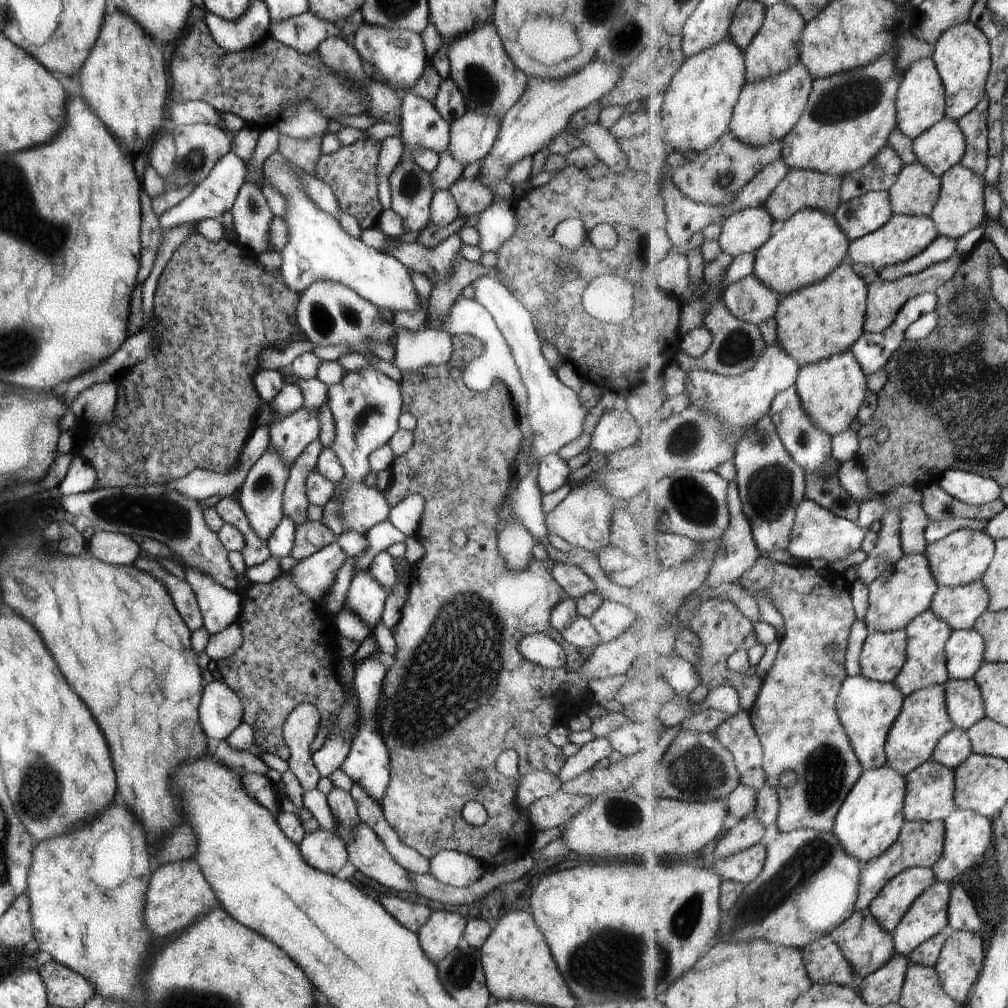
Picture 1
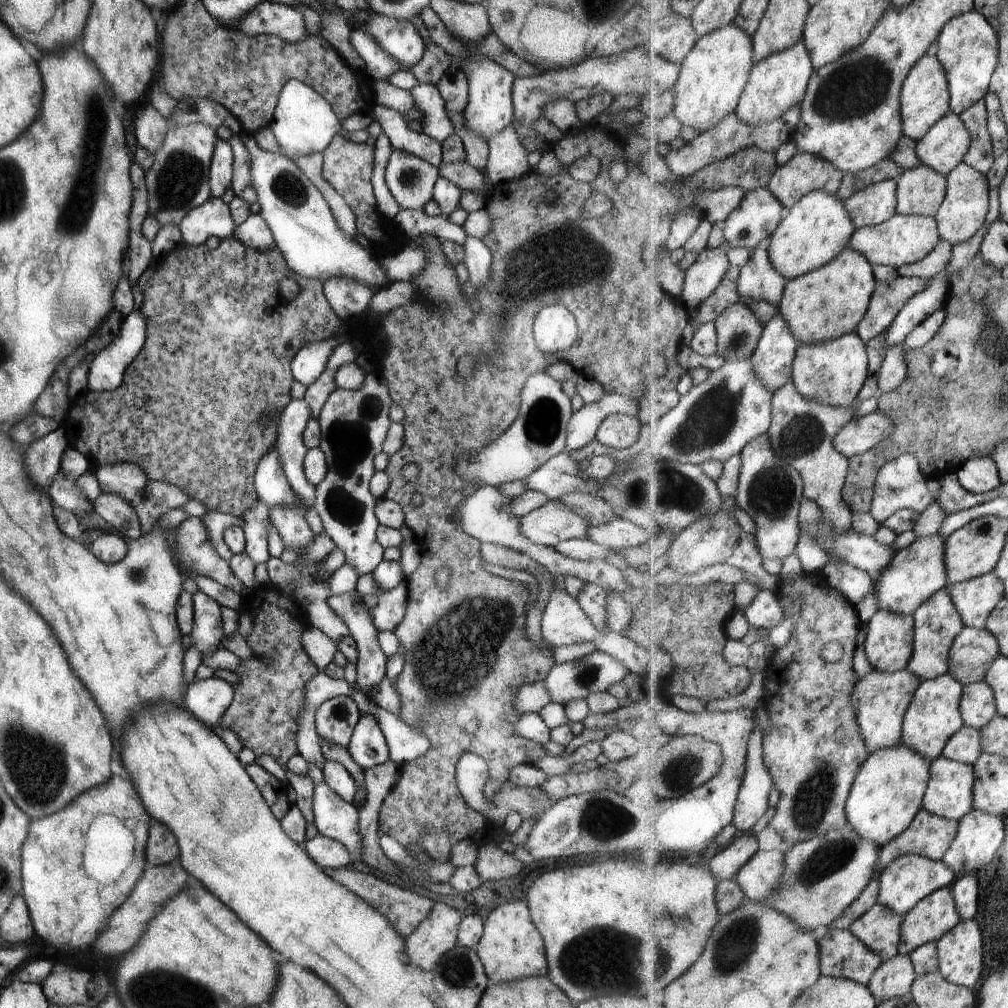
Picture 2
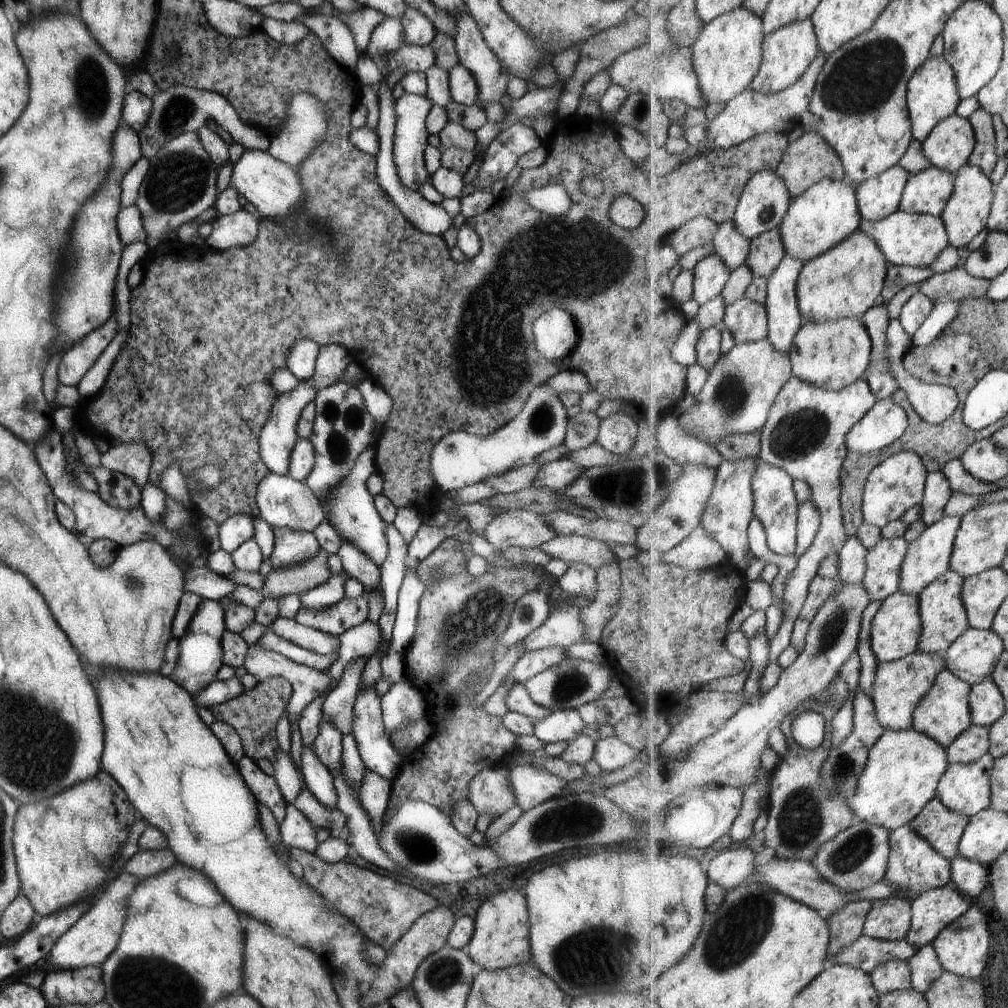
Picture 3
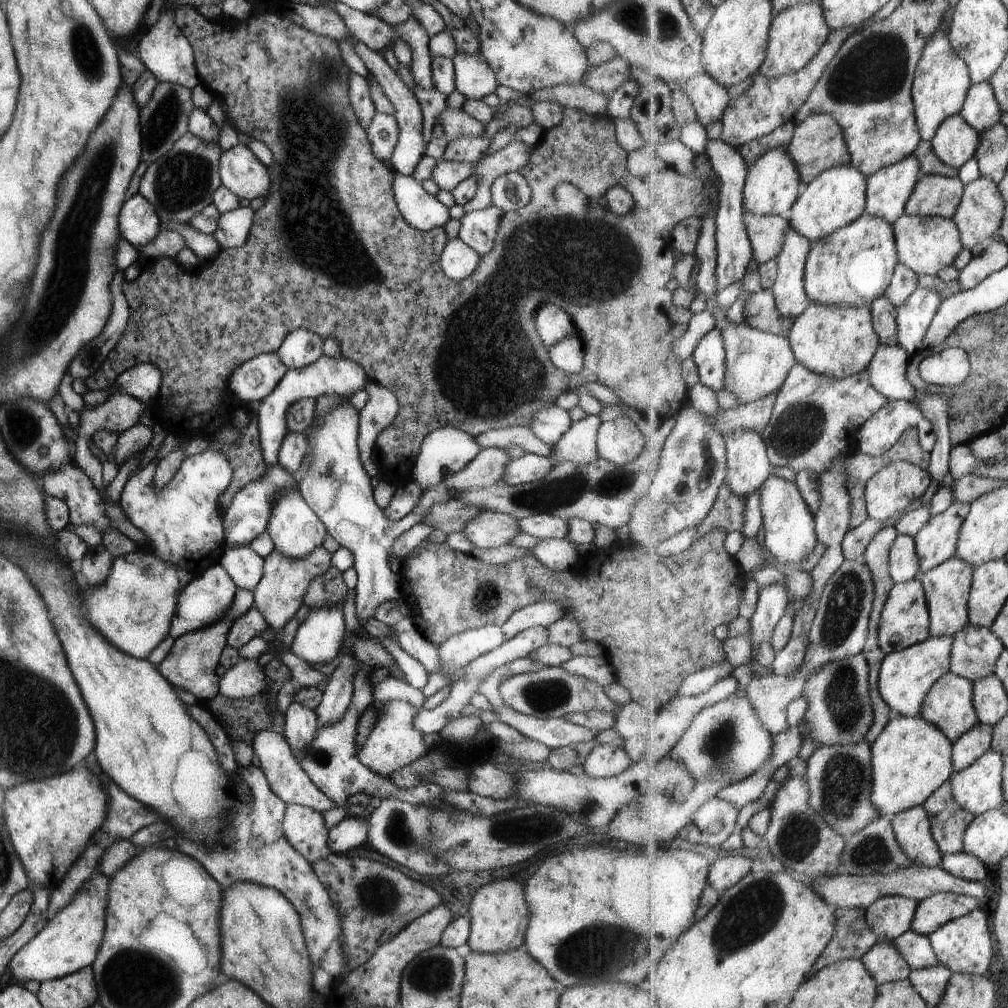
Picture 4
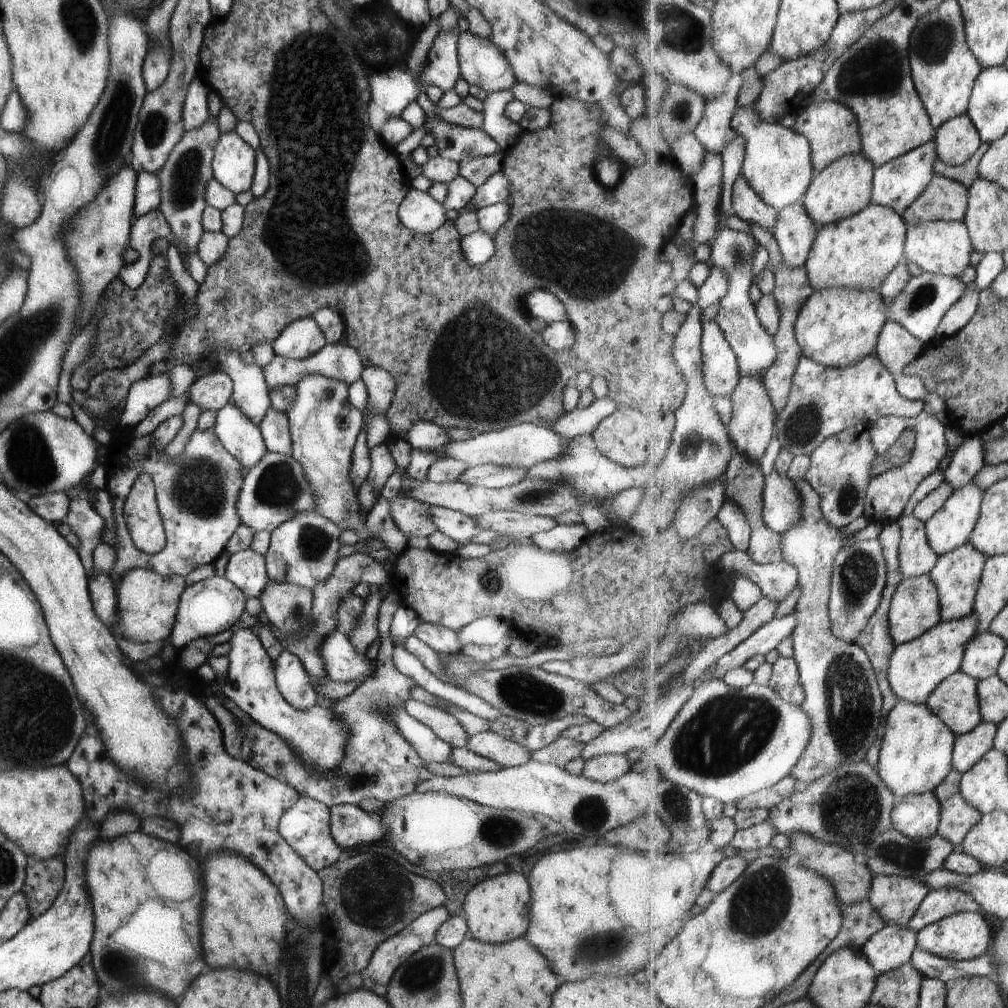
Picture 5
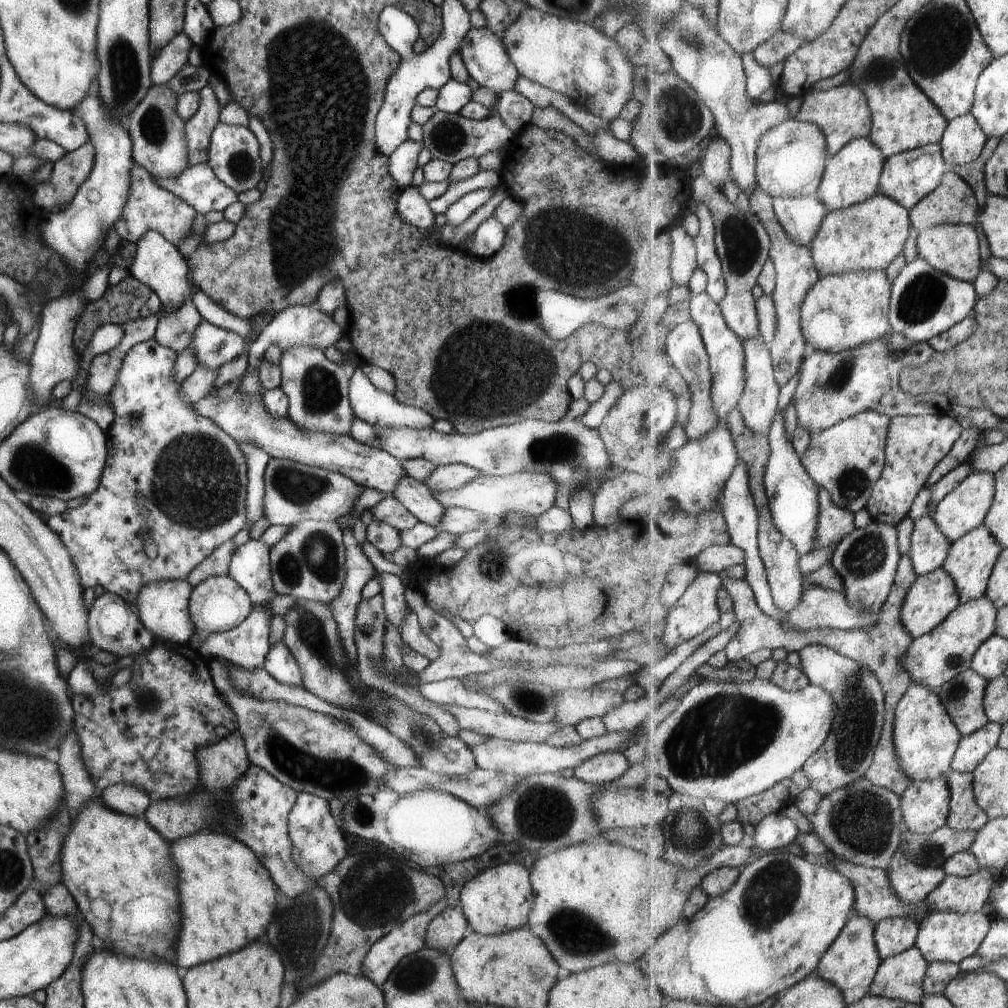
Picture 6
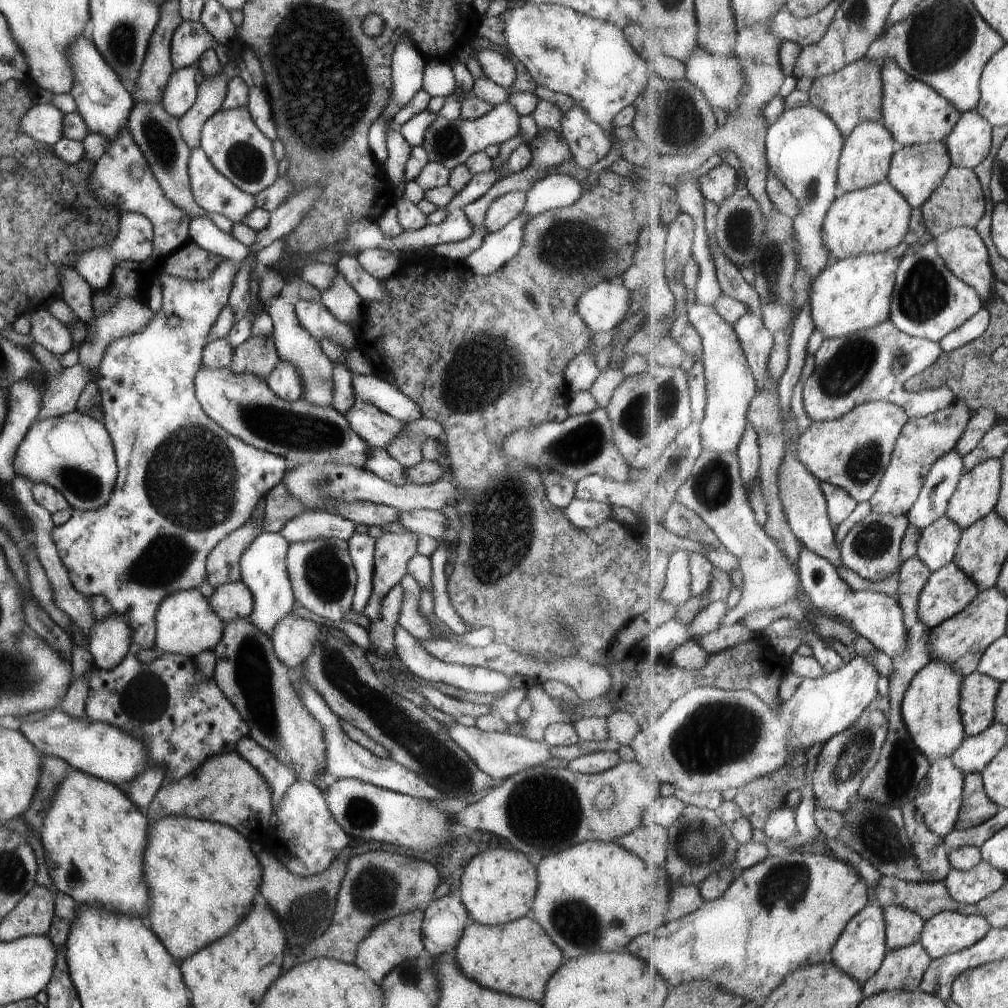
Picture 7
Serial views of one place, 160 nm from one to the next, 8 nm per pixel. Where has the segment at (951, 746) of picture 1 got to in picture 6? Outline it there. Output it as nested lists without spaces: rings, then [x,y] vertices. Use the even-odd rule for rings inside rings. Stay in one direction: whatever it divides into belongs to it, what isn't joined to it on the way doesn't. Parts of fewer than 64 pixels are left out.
[[[989,722],[981,731],[965,737],[953,760],[952,771],[974,773],[985,758],[999,747],[1003,725]]]

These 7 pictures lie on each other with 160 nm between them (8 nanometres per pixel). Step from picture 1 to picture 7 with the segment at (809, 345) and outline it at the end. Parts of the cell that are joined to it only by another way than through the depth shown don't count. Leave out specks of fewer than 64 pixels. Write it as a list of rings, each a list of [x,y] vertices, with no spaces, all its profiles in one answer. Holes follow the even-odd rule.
[[[889,180],[870,188],[841,193],[824,224],[825,246],[831,252],[828,265],[861,254],[894,250],[909,233],[913,208]]]

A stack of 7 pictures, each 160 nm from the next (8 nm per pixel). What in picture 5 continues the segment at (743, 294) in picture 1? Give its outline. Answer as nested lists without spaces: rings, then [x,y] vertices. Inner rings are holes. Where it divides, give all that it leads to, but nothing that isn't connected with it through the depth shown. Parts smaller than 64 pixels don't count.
[[[740,174],[733,184],[732,208],[734,213],[763,230],[773,232],[779,220],[779,211],[763,201],[763,198],[751,188],[748,180]]]

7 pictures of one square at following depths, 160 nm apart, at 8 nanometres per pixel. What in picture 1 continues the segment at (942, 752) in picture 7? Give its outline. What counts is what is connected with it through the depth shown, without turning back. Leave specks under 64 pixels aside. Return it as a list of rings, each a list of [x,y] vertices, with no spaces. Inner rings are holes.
[[[887,764],[880,769],[864,771],[837,813],[831,832],[843,850],[865,866],[870,860],[884,855],[897,842],[906,821],[905,800],[906,776]]]

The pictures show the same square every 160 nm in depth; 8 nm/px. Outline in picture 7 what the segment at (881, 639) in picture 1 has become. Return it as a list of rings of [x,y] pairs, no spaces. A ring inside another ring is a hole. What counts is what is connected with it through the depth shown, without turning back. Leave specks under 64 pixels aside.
[[[953,562],[933,573],[929,584],[923,588],[919,616],[929,628],[935,629],[963,612],[979,595],[977,582]]]

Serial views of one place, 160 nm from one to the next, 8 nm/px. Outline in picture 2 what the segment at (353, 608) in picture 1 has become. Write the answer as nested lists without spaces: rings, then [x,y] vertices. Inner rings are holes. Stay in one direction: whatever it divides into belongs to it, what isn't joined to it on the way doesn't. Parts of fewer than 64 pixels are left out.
[[[354,590],[345,594],[331,595],[327,600],[331,612],[340,618],[348,628],[348,634],[354,640],[356,646],[356,658],[353,661],[356,666],[357,688],[372,702],[370,694],[377,683],[384,677],[386,657],[376,641],[378,628],[372,623],[369,607],[364,603],[363,597]]]

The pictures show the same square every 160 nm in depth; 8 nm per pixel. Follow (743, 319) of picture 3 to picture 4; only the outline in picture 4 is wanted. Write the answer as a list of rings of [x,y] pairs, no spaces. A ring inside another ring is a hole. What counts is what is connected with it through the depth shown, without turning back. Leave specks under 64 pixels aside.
[[[767,289],[751,295],[744,306],[744,321],[762,332],[772,333],[776,336],[786,337],[777,309],[777,298],[772,289]]]

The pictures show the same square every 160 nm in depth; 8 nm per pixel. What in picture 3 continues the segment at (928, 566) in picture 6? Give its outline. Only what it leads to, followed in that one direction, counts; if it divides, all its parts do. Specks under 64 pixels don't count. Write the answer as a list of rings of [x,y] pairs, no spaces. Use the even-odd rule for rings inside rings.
[[[901,537],[880,540],[877,546],[868,549],[863,584],[872,600],[874,597],[887,599],[900,590],[901,568],[909,547],[910,542]]]

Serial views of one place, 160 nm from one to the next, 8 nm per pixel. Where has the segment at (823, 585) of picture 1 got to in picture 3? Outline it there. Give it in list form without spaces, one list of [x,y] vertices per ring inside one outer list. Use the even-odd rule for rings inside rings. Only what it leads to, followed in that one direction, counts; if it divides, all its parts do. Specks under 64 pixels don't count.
[[[837,677],[832,682],[830,697],[825,702],[817,702],[814,697],[811,697],[797,708],[797,713],[789,715],[782,722],[780,730],[786,738],[787,750],[784,755],[779,756],[772,771],[769,807],[767,808],[768,825],[764,830],[765,845],[767,848],[772,848],[775,856],[779,858],[809,861],[824,842],[835,839],[840,832],[853,826],[856,821],[846,796],[828,789],[821,778],[822,766],[832,751],[831,730],[833,730],[833,726],[831,724],[833,722],[831,722],[831,718],[841,710],[841,706],[847,702],[847,698],[849,698],[849,686],[847,686],[847,682]],[[805,711],[821,713],[826,720],[825,740],[819,748],[803,748],[795,740],[792,731],[793,721],[797,715]]]

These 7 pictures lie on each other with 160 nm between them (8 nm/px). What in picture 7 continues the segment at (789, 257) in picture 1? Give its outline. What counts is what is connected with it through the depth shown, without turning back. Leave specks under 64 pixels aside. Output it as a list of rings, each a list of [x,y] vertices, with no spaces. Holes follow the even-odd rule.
[[[865,120],[846,138],[843,156],[839,162],[839,186],[841,193],[852,192],[859,188],[870,188],[888,180],[893,156],[898,151],[898,143],[893,132],[885,128],[883,122]]]

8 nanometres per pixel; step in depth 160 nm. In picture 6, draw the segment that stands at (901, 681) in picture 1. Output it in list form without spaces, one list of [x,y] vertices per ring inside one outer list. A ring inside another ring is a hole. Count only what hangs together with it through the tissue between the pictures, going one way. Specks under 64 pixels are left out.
[[[984,525],[965,534],[963,538],[952,544],[949,556],[942,568],[945,568],[949,576],[953,576],[962,604],[985,597],[987,588],[989,588],[989,580],[1003,550],[1005,548],[999,544],[999,540],[995,540],[995,536]]]

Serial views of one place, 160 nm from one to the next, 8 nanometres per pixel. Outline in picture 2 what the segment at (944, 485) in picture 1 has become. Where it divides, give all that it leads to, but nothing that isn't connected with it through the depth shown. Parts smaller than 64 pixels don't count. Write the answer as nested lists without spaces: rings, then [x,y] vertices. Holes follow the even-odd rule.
[[[991,457],[971,459],[962,464],[955,474],[961,486],[976,495],[991,492],[1002,484],[998,466]]]

